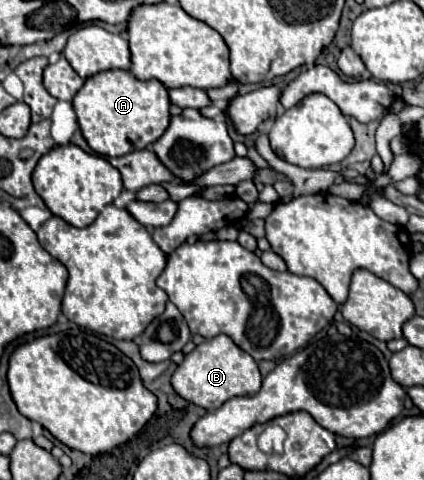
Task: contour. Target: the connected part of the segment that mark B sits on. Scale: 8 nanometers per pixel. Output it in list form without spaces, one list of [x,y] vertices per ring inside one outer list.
[[[217,335],[203,341],[191,353],[185,355],[183,363],[171,375],[171,385],[179,397],[203,407],[207,411],[221,407],[227,399],[237,395],[255,395],[261,389],[261,373],[255,359],[239,349],[227,335]]]

